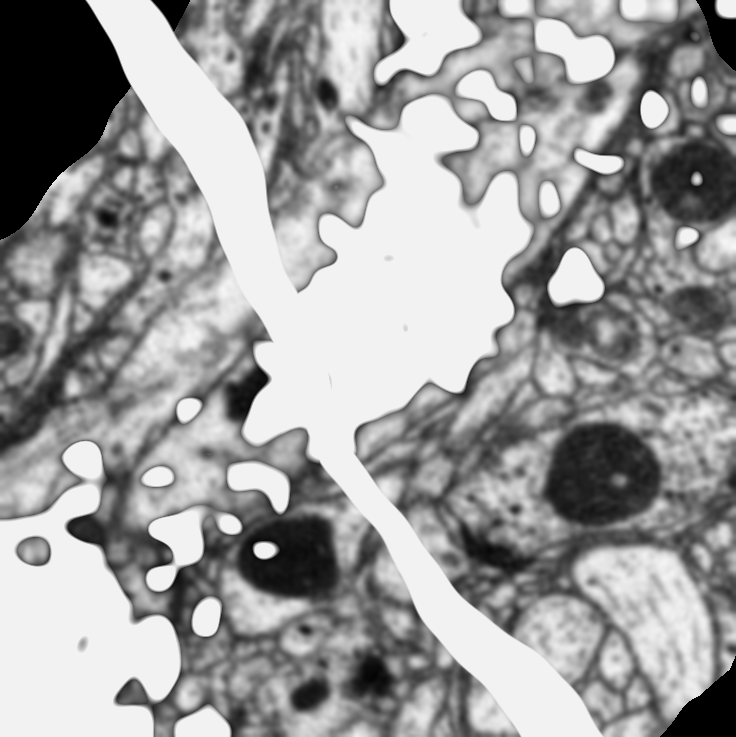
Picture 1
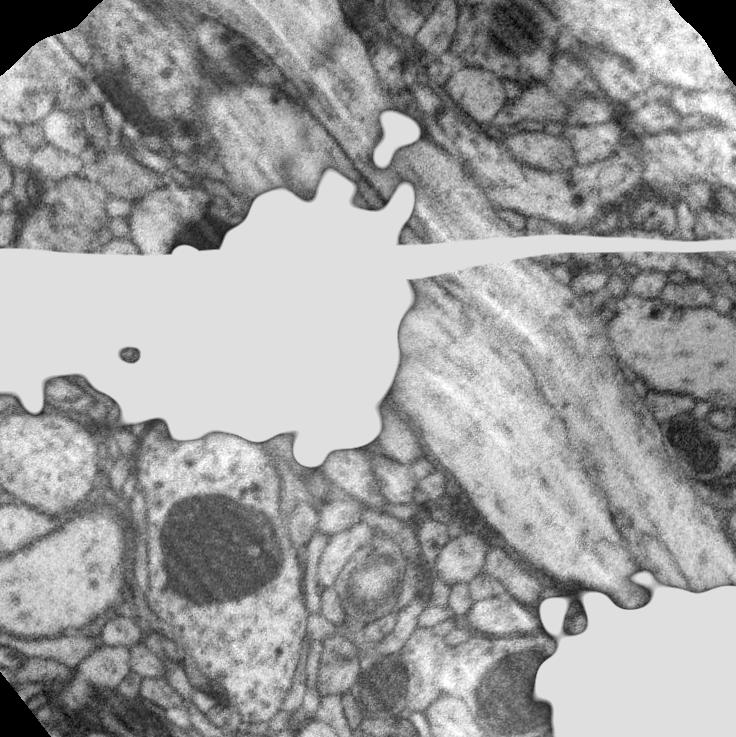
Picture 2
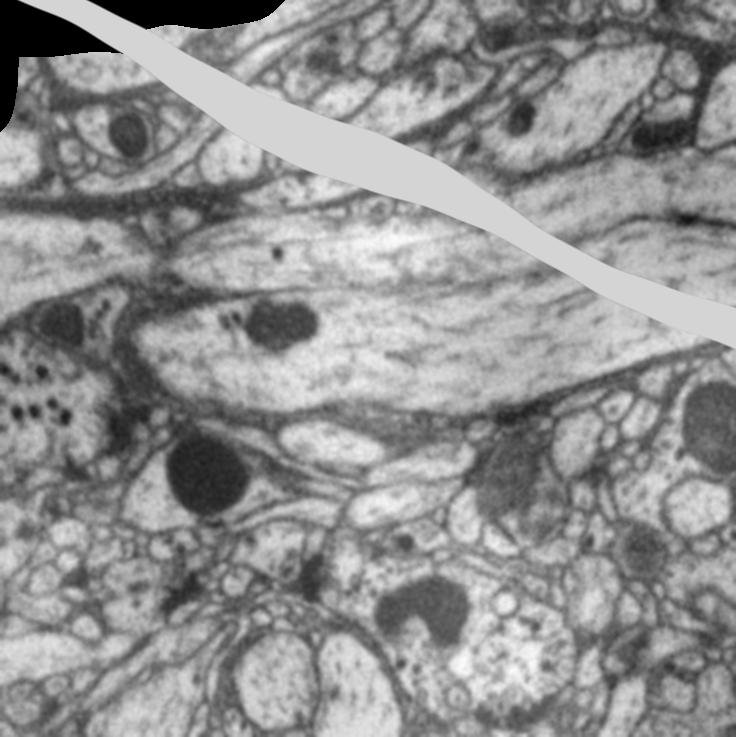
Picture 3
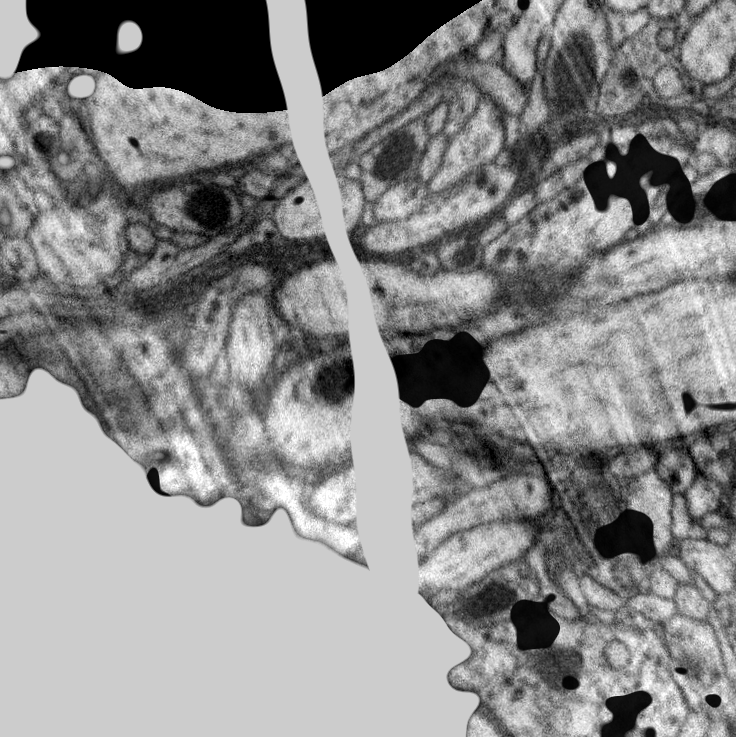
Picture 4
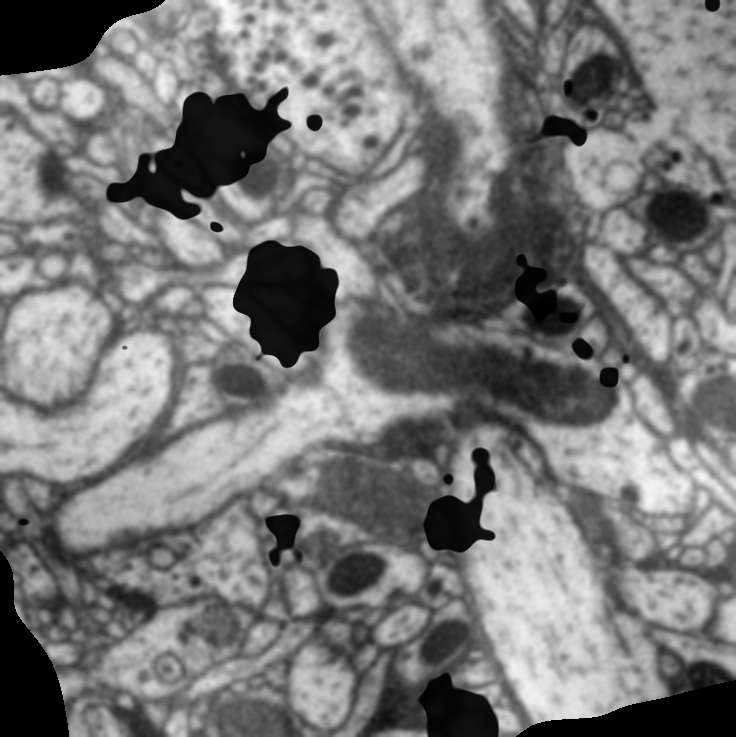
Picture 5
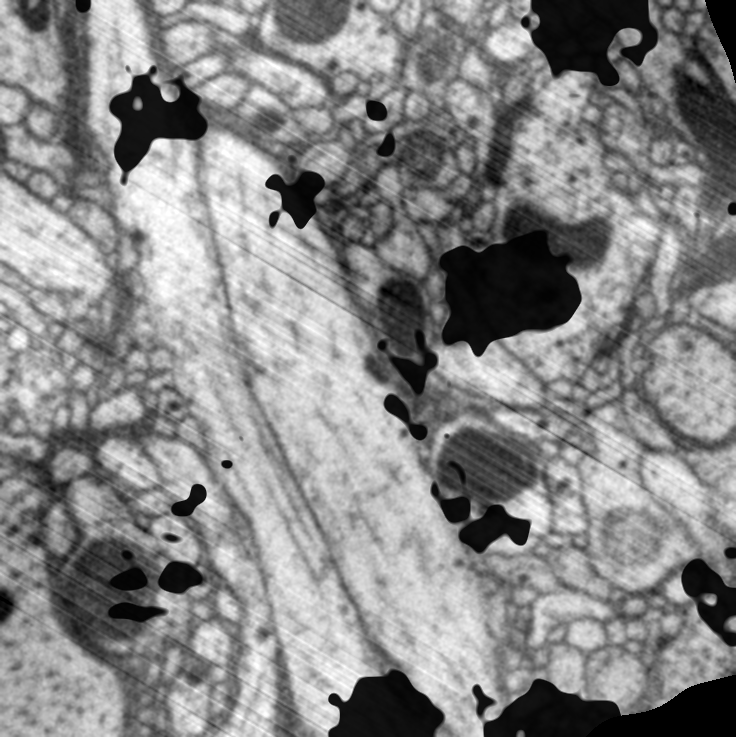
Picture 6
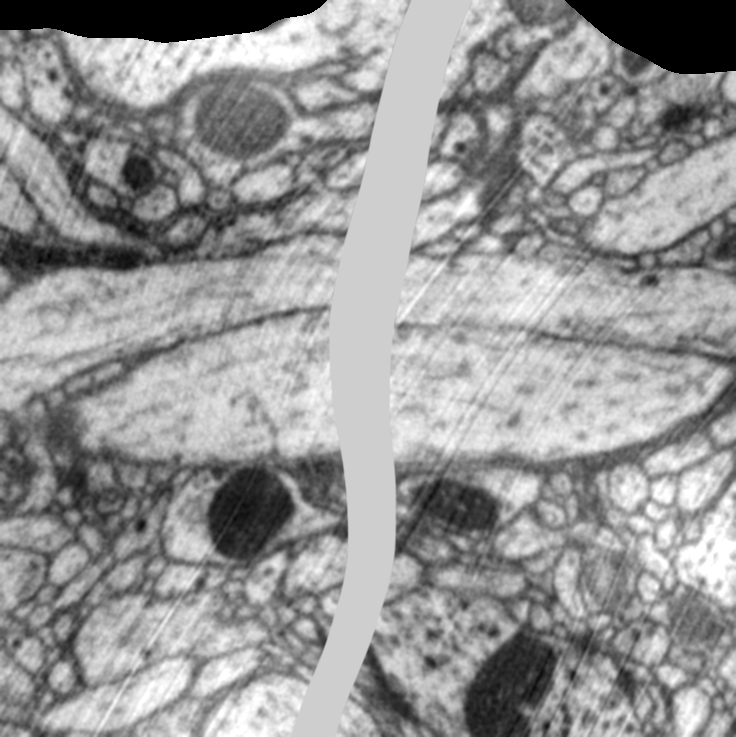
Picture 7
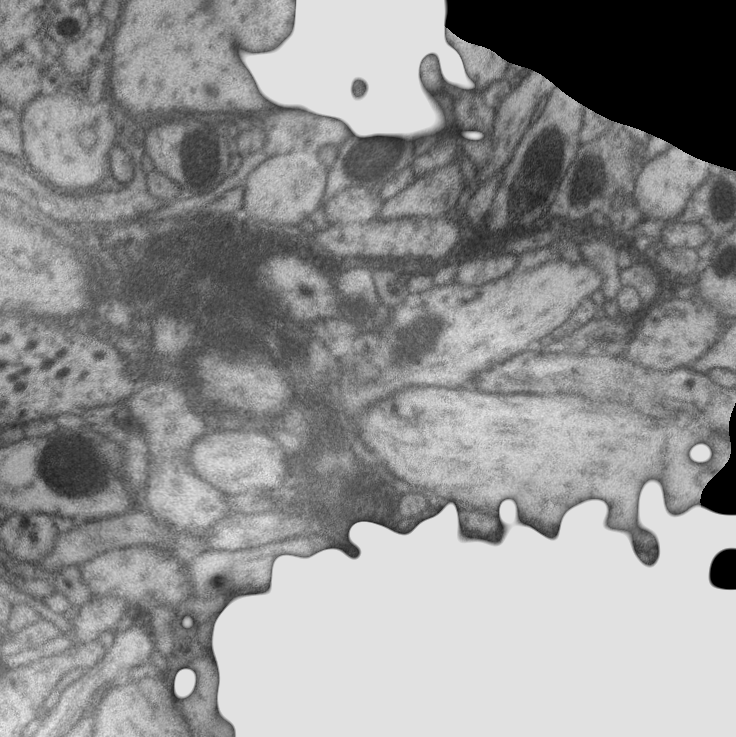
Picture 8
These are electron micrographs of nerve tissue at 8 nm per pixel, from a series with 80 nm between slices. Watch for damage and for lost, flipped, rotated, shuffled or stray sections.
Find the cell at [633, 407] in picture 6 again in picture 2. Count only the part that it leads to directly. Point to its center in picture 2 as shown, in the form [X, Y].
[56, 392]

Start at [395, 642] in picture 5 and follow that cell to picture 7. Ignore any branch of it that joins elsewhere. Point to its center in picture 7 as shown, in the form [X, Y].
[700, 486]

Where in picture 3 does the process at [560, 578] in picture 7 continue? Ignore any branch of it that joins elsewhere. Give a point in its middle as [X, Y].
[495, 538]

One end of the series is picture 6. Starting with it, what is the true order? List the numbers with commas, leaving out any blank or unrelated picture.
6, 7, 2, 1, 3, 4, 8, 5

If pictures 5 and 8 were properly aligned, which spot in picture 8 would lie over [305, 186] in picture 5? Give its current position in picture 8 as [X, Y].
[103, 435]

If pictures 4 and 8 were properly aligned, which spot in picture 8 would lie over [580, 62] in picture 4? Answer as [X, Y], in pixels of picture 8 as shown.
[554, 146]

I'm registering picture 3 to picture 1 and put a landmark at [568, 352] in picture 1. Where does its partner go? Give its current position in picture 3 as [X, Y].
[491, 505]

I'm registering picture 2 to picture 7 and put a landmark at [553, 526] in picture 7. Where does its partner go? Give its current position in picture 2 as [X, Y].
[392, 500]

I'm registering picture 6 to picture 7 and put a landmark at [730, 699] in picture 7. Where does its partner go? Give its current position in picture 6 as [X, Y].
[496, 2]

